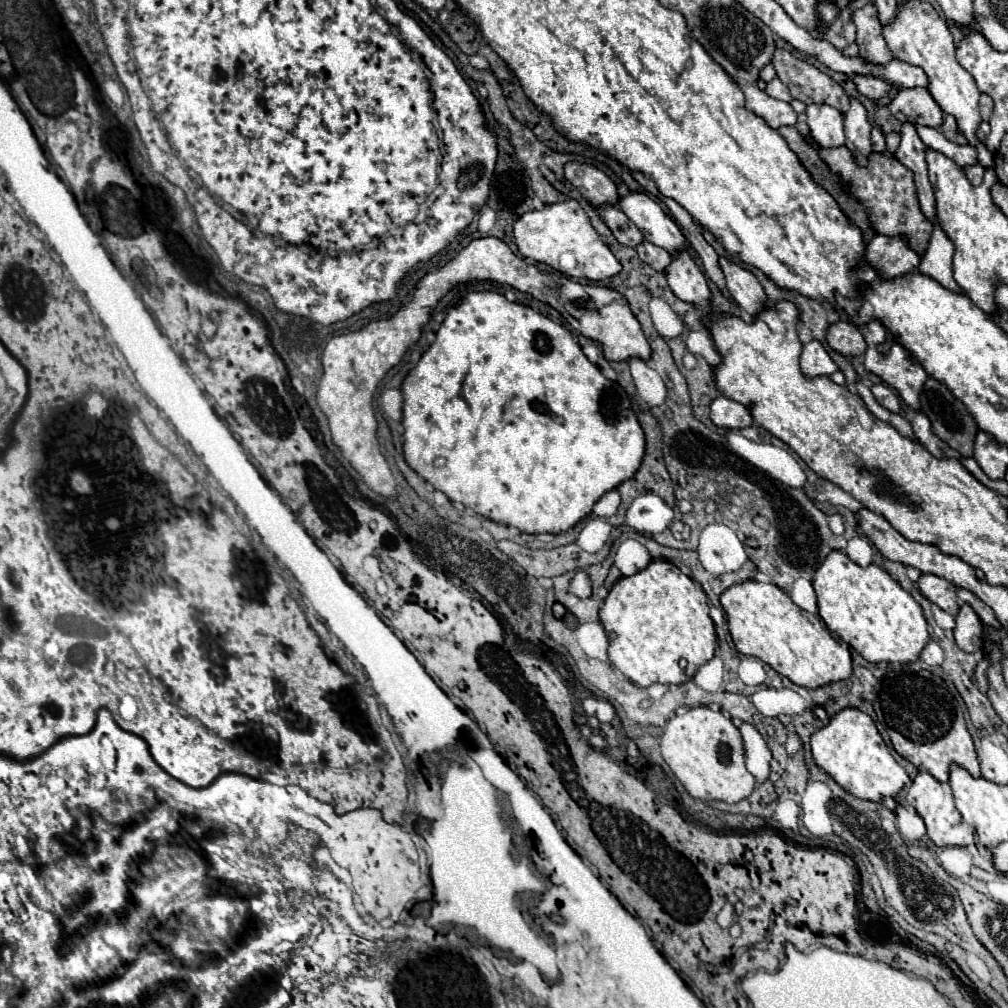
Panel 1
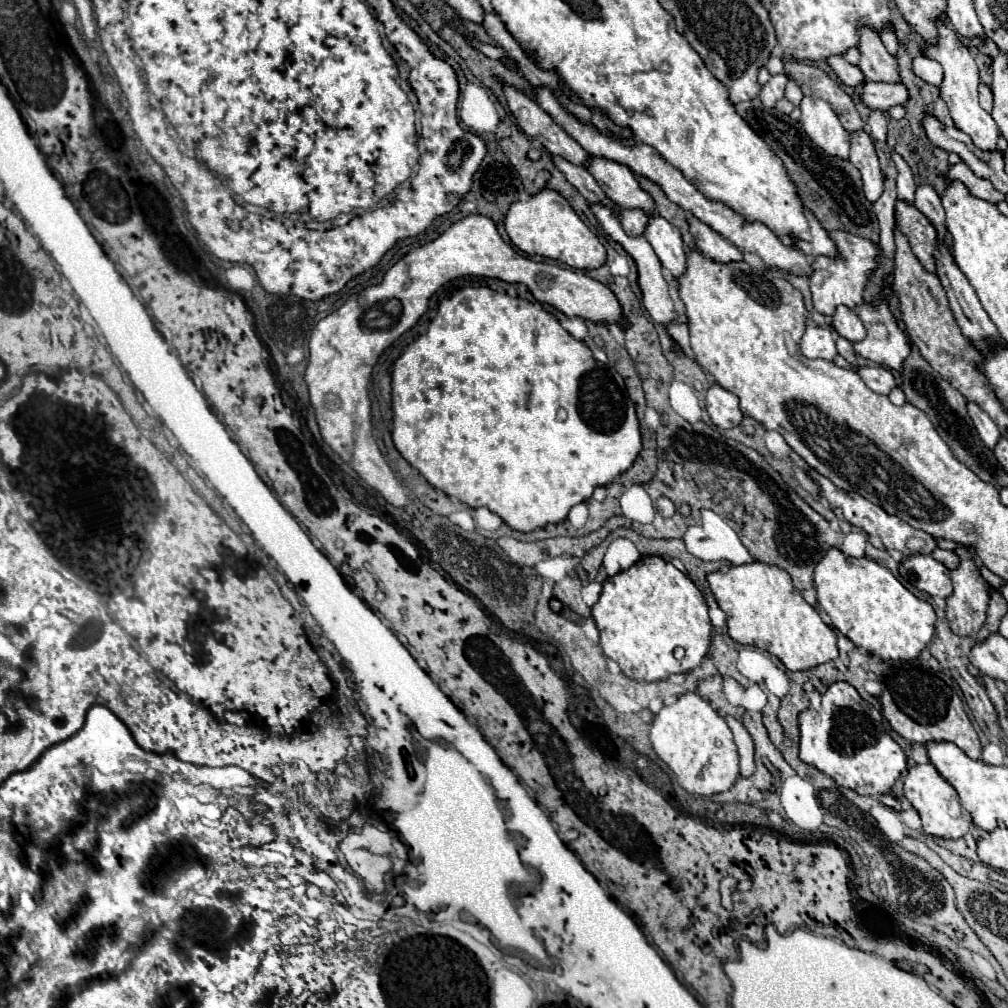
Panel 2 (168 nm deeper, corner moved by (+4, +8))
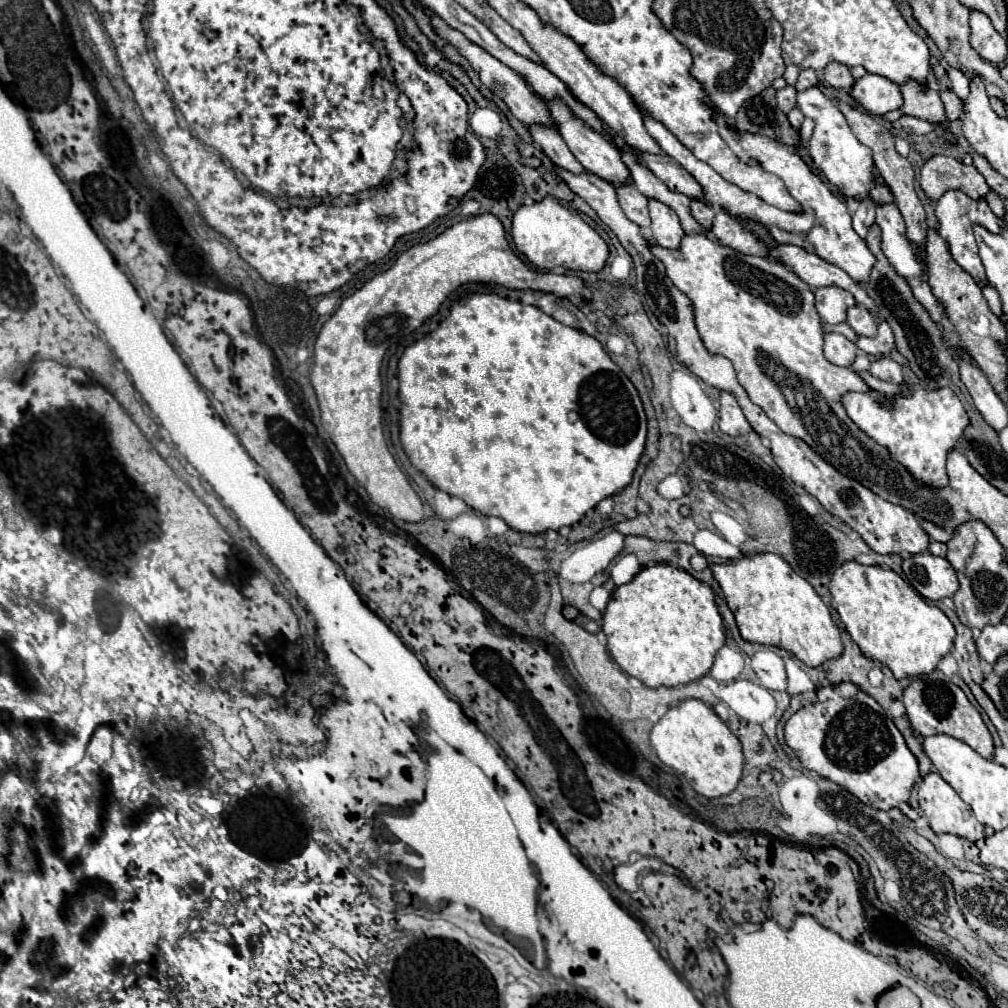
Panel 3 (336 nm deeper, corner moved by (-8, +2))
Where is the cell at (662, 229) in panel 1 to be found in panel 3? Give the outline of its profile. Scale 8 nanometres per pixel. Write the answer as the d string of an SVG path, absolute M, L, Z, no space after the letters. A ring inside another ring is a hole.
M554 100L554 102L544 102L554 118L554 122L558 124L558 130L560 130L560 136L564 138L564 142L570 146L570 152L578 158L578 162L592 174L596 174L598 178L610 182L612 186L620 188L620 186L628 186L632 184L632 178L630 178L630 170L628 166L622 162L622 156L620 152L610 144L606 142L600 134L594 134L594 130L586 128L582 122L578 122L578 118L572 116L570 108L566 104L562 104L560 100Z

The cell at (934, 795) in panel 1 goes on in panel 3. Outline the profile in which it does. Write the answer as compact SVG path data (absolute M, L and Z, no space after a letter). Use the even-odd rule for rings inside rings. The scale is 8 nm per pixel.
M930 772L922 778L922 782L918 786L918 802L930 822L930 828L936 834L954 834L954 836L960 836L966 840L984 838L984 826L974 818L972 808L954 792L954 788L948 782L944 782L944 778L938 772Z

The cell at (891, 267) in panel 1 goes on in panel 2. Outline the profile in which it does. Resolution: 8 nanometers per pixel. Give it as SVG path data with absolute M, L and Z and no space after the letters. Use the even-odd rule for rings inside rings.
M836 230L832 232L832 238L838 246L840 256L838 258L828 258L828 256L818 256L812 262L812 276L810 276L810 292L812 292L812 306L814 310L818 310L824 316L832 316L834 308L844 304L848 308L856 308L860 306L862 300L862 290L866 286L866 280L870 276L870 272L876 268L876 256L878 256L878 248L860 236L854 236L846 230Z

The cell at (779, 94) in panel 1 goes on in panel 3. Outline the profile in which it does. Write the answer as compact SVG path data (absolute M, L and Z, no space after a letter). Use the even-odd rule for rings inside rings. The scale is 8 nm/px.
M786 86L786 88L778 90L776 92L776 100L778 100L778 108L788 114L796 106L796 88L794 86Z

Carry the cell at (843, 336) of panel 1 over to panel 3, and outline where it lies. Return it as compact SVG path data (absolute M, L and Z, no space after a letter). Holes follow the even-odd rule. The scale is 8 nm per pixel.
M852 306L848 310L848 326L858 334L866 338L874 338L878 322L876 318L864 308L864 306Z

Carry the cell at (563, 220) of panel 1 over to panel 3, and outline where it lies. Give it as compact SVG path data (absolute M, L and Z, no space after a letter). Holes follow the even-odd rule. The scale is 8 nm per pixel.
M544 198L542 202L534 202L532 206L522 206L512 220L512 240L534 266L552 270L554 266L562 266L566 270L584 270L584 272L600 272L610 256L608 244L600 238L600 234L590 228L576 212L568 210L558 198Z

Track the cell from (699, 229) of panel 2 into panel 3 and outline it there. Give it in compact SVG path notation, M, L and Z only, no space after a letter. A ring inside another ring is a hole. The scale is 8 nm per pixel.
M692 200L690 202L690 208L692 208L692 214L694 218L698 220L698 224L704 228L704 230L712 230L712 222L714 222L714 208L710 208L708 204L702 204L698 200Z

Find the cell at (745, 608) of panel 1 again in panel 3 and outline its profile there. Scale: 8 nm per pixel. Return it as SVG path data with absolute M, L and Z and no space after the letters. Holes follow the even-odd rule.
M752 554L728 564L714 564L712 574L720 584L746 642L784 648L810 668L838 658L844 652L840 630L832 622L826 604L778 554Z

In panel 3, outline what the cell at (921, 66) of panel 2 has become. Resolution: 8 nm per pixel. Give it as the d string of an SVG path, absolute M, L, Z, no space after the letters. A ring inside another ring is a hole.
M948 68L948 78L950 78L950 84L952 84L952 92L954 92L960 100L966 100L970 80L968 80L960 70L956 70L956 68Z

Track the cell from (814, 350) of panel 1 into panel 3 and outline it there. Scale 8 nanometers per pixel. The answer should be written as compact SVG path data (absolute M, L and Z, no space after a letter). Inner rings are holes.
M824 334L824 356L836 366L850 366L856 356L856 346L842 334Z

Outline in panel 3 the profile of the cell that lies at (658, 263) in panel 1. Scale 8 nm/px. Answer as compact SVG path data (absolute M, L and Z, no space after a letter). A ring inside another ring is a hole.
M622 186L616 188L618 202L624 210L624 214L638 226L648 228L650 216L648 216L648 198L636 190L636 186Z

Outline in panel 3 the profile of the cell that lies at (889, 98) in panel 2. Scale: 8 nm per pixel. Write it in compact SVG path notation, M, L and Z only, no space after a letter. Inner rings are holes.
M866 74L864 78L856 80L852 86L852 96L870 112L870 114L886 114L890 110L898 110L902 106L902 92L900 86L892 80Z

